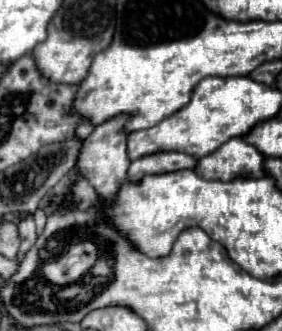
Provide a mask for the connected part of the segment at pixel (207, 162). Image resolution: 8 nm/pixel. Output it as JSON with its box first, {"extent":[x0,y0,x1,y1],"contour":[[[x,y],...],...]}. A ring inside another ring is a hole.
{"extent":[196,138,266,180],"contour":[[[244,138],[228,140],[212,156],[200,158],[200,162],[196,166],[196,172],[204,178],[210,178],[210,180],[236,180],[236,176],[240,176],[240,178],[264,178],[266,176],[264,154],[260,154],[256,150],[256,146],[248,144]]]}

